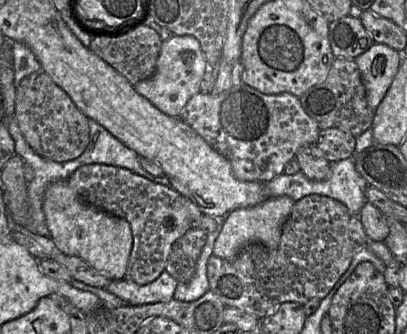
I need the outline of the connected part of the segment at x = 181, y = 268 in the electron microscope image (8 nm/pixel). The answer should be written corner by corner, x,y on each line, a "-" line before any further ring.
190,228
172,245
165,271
180,283
189,282
195,274
198,258
206,242
207,233
201,228

